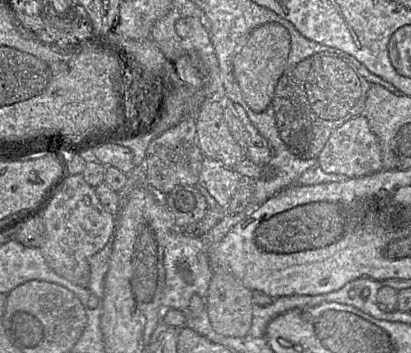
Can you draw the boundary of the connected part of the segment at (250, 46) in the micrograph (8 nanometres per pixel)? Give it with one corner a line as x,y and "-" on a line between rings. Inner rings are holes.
271,22
255,28
233,60
233,74
247,105
257,113
265,111
273,99
275,86
285,71
290,51
290,35
281,24

